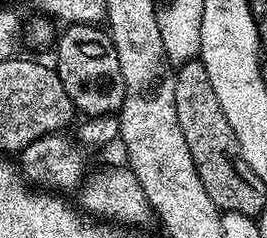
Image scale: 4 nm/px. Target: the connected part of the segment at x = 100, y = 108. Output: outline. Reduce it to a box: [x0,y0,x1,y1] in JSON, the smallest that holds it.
[53,25,126,117]

